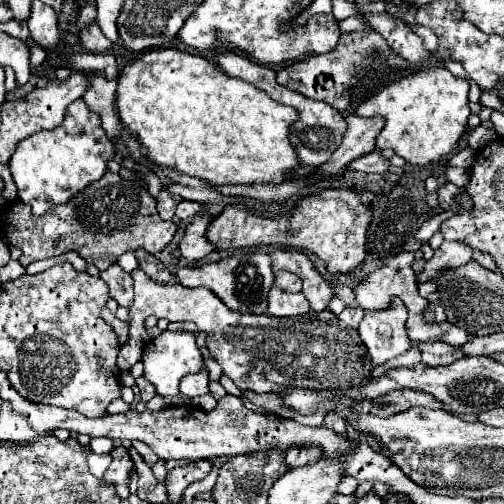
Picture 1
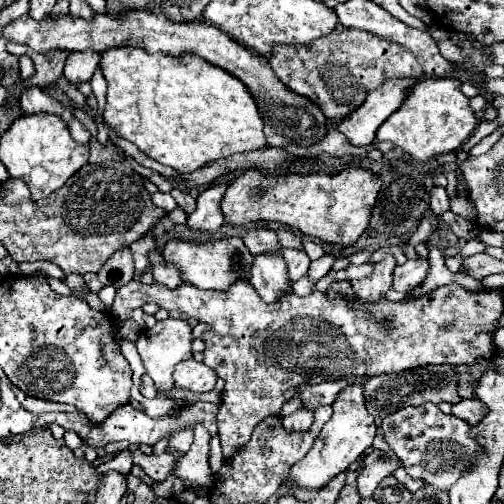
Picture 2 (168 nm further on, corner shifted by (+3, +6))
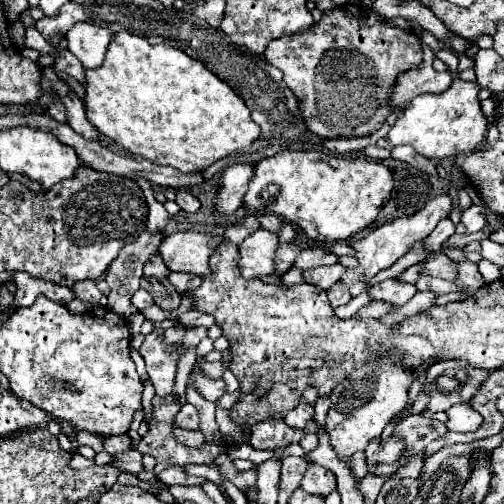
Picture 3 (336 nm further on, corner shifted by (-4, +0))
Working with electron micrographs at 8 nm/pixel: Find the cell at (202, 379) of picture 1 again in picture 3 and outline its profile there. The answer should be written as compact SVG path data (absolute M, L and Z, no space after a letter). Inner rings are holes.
M196 372L194 378L196 378L196 388L198 388L198 392L200 392L206 400L216 402L218 398L222 398L222 396L226 394L226 382L224 382L222 378L210 380L210 378L202 376L200 372Z

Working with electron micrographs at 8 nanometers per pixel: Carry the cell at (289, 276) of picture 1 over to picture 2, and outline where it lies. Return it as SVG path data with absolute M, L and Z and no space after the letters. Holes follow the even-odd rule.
M285 250L285 252L283 252L283 258L285 258L285 262L287 262L289 278L291 278L293 282L307 274L311 260L309 260L309 256L307 256L303 250Z

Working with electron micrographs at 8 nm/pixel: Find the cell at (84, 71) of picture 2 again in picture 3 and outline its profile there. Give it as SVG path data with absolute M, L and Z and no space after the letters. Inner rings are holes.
M78 22L66 32L68 50L82 62L86 68L96 68L104 60L104 52L108 48L108 42L112 38L112 32L108 28Z

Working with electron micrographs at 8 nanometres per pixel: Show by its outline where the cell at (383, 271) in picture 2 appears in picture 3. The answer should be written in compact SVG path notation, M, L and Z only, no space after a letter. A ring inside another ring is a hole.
M440 194L436 198L432 198L422 210L418 210L416 214L412 216L406 216L406 218L396 218L396 220L390 220L374 230L370 230L366 236L358 238L356 242L352 242L352 250L354 250L354 258L358 260L358 266L356 268L346 268L346 272L340 276L340 282L348 286L350 294L362 294L368 290L366 282L376 275L378 270L384 270L388 266L392 266L398 258L402 258L412 246L414 242L418 240L424 240L440 220L448 218L450 216L450 210L452 210L452 198L448 194Z

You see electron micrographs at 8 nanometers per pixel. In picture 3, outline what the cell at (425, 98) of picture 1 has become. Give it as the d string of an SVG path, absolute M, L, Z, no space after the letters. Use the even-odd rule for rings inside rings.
M456 78L448 90L442 94L420 94L416 96L404 114L396 120L396 124L390 128L386 140L390 146L398 144L410 144L418 154L426 158L446 158L446 156L458 156L468 154L480 146L480 142L486 136L488 120L480 110L478 102L478 84L476 82L464 82Z

